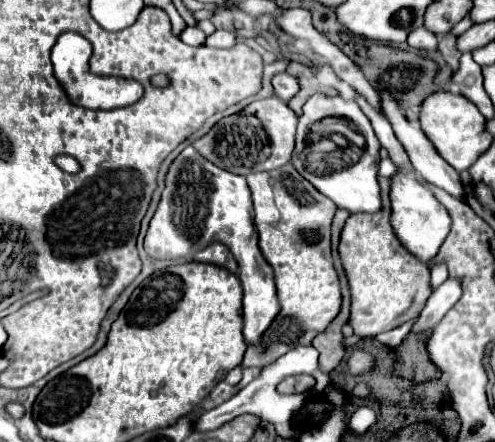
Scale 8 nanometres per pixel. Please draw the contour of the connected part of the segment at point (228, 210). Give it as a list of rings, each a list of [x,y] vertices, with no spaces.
[[[187,146],[171,164],[165,180],[165,190],[157,206],[155,216],[151,218],[145,252],[151,258],[187,258],[193,256],[199,248],[205,248],[209,242],[223,242],[229,246],[231,254],[239,264],[239,280],[243,284],[243,336],[247,344],[259,344],[263,332],[273,322],[273,316],[279,314],[281,306],[277,300],[273,284],[273,268],[263,258],[257,236],[253,236],[253,202],[251,192],[245,182],[245,176],[231,174],[207,158],[203,158],[193,146]]]

